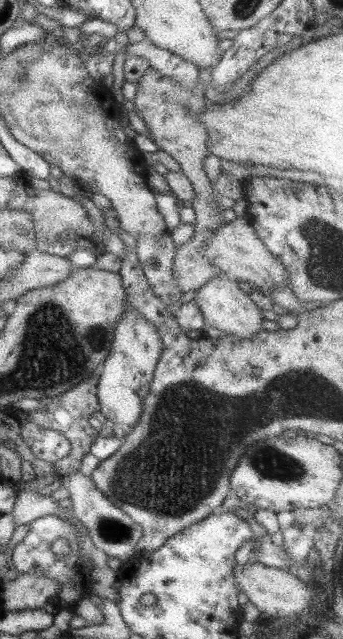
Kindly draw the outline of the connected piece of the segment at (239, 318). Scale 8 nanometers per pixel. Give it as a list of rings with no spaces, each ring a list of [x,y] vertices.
[[[223,275],[214,276],[195,291],[192,303],[196,303],[196,309],[202,313],[204,327],[213,327],[224,335],[232,335],[238,340],[250,339],[262,331],[262,319],[265,315],[252,302],[250,293],[247,293],[234,279]]]

